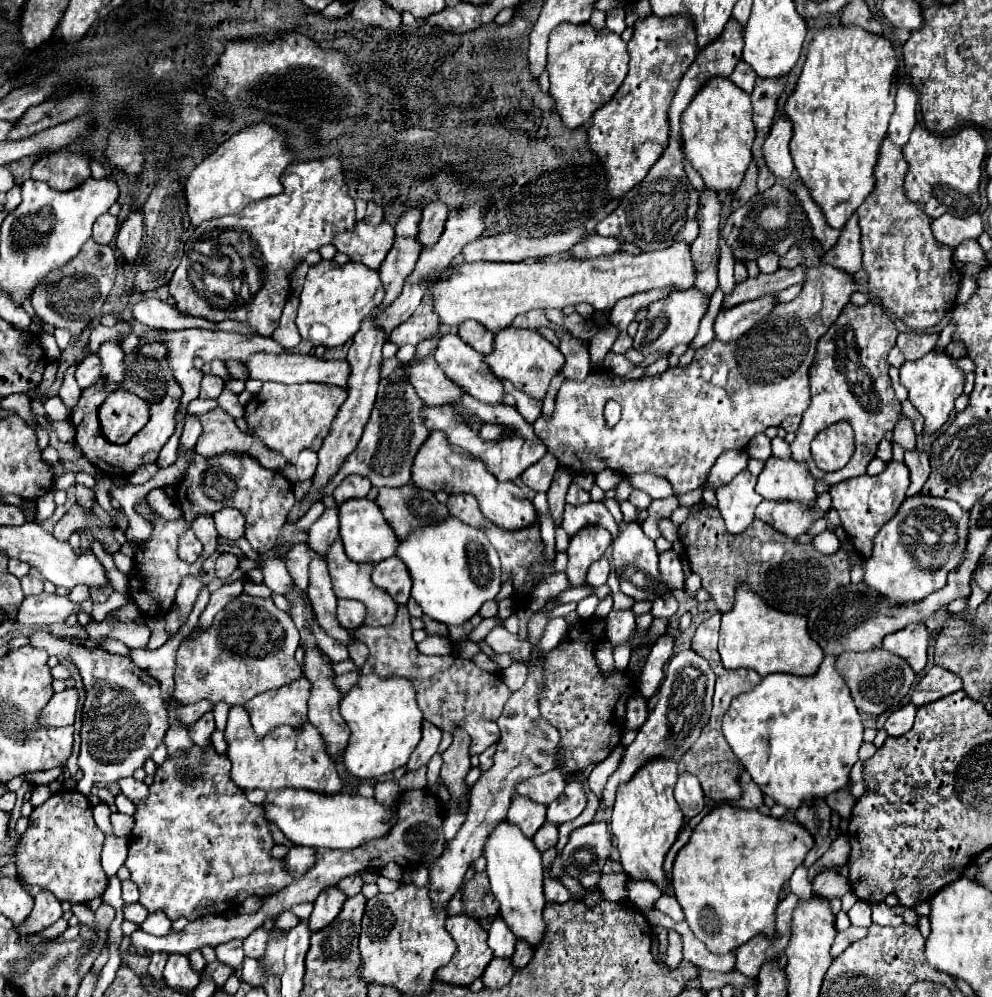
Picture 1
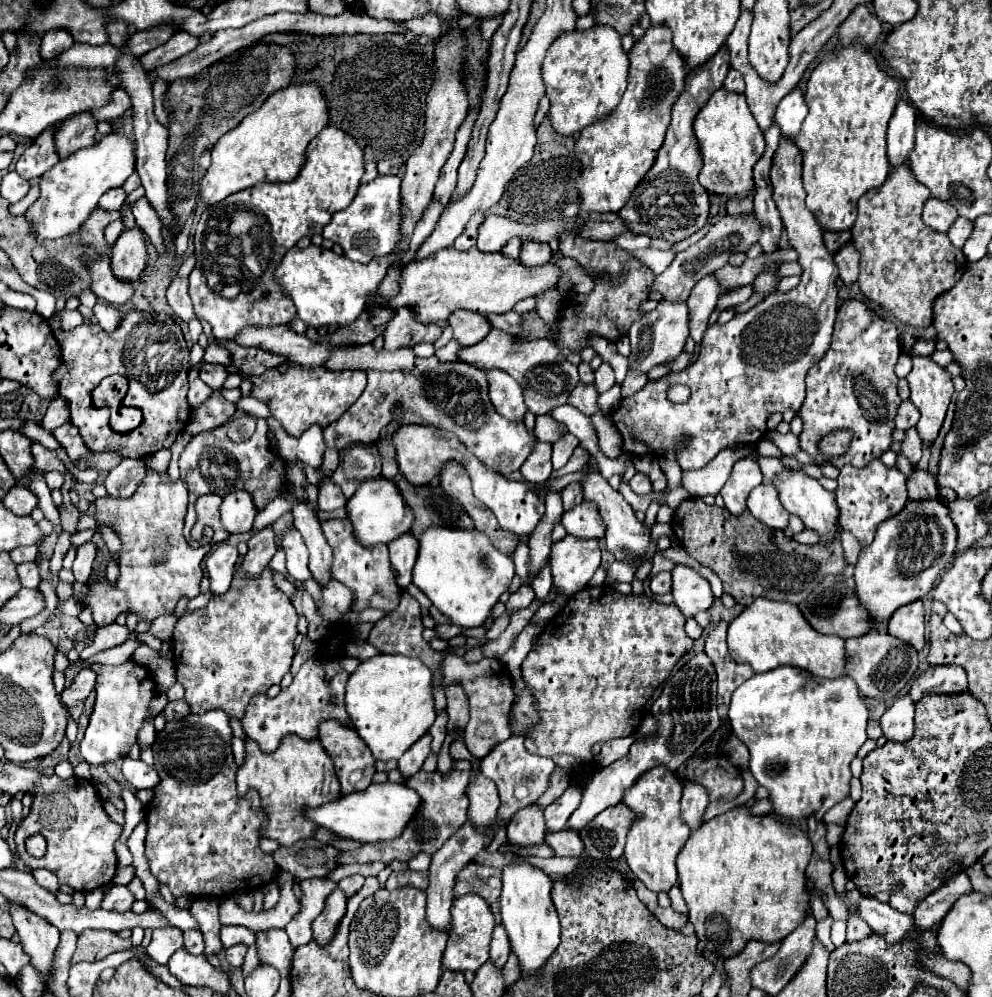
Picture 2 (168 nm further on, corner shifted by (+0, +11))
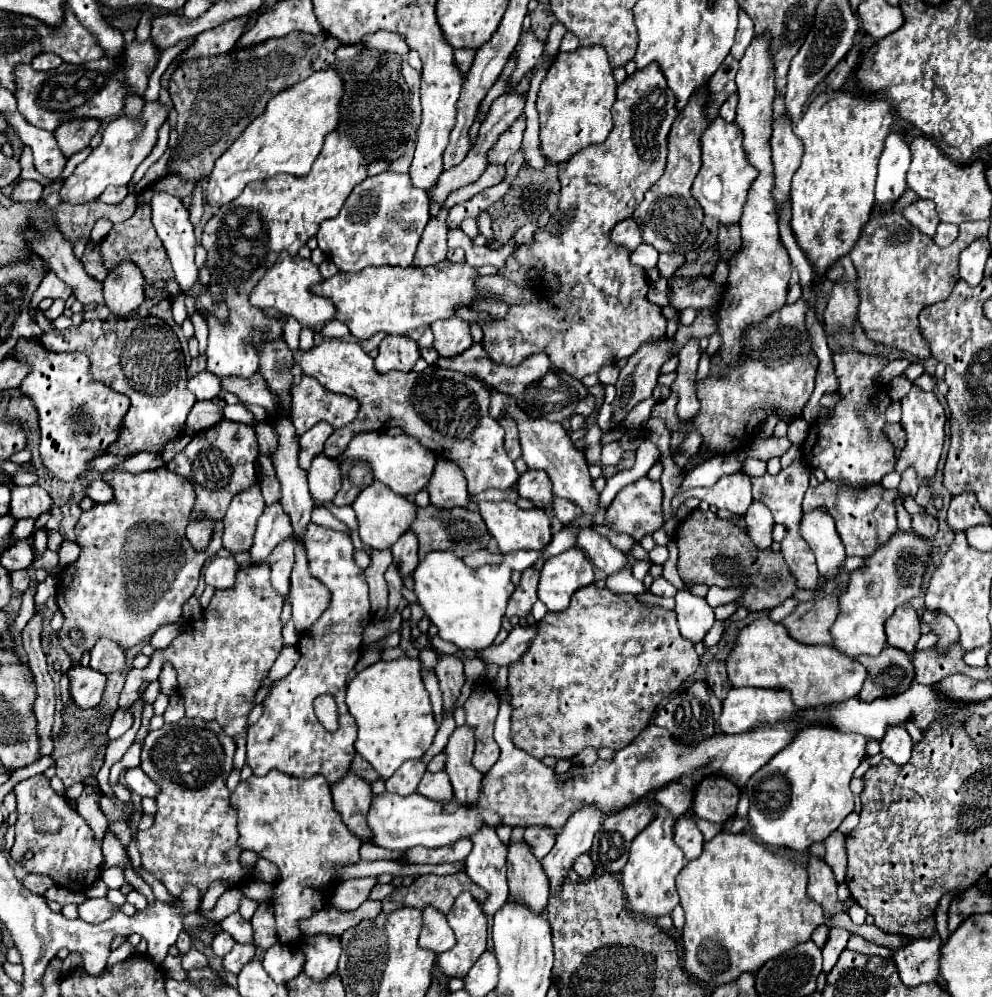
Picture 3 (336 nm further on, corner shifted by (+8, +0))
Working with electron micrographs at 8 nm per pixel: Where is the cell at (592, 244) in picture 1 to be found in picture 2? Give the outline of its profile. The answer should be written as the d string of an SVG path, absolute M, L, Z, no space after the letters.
M624 230L624 232L622 232L622 234L618 234L616 238L612 238L610 242L612 242L612 244L616 244L618 248L622 248L622 250L636 250L636 248L648 248L650 238L648 238L648 236L632 234L630 230Z

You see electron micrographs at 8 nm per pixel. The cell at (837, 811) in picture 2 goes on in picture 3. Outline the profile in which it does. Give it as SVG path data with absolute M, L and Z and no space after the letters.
M836 831L832 837L828 837L824 841L824 847L826 847L826 857L824 861L832 867L834 875L836 875L836 881L838 883L844 883L844 877L846 877L846 847L844 847L844 835L840 831Z

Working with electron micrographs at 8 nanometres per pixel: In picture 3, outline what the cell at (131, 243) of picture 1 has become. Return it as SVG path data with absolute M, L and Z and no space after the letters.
M120 265L104 281L104 301L118 317L130 317L144 301L144 275L136 265Z

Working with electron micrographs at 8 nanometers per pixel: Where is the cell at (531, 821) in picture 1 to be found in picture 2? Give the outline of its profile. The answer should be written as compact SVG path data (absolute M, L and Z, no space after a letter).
M538 804L524 806L506 826L508 840L512 844L542 844L546 834L544 808Z

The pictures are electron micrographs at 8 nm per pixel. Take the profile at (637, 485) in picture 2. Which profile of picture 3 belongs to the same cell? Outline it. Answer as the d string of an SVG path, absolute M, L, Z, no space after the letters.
M642 477L618 491L614 501L610 503L606 511L606 523L612 525L614 531L630 535L636 543L644 537L654 533L664 525L664 515L662 515L662 485L658 481L652 481L648 477Z

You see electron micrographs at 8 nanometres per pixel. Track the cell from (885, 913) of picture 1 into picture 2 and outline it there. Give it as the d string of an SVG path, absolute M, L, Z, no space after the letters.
M960 872L958 876L948 880L944 886L940 886L936 892L932 892L928 898L924 898L916 904L916 910L912 914L916 926L920 926L922 930L930 930L932 926L938 926L942 922L946 910L950 910L952 902L960 894L966 894L968 890L972 890L972 884L970 884L968 876L964 872Z

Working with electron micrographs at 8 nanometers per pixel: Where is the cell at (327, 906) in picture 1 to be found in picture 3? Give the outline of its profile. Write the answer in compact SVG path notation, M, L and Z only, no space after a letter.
M314 935L308 937L300 945L306 955L304 973L314 981L326 981L336 973L338 957L340 957L340 941L330 935Z

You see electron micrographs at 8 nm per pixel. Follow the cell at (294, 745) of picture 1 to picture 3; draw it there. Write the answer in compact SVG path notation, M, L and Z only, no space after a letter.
M280 771L264 777L252 775L230 795L230 805L238 811L238 845L278 867L270 905L274 909L276 933L282 945L300 945L300 921L328 907L338 885L336 867L360 861L360 841L354 837L334 809L332 793L324 777L300 781Z

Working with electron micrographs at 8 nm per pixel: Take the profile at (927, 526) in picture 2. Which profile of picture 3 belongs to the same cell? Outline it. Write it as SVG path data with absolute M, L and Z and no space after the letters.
M898 531L884 547L866 559L864 567L852 571L848 591L840 597L840 613L830 629L834 647L852 659L858 659L860 655L880 655L880 649L886 647L884 621L896 607L908 603L920 593L928 559L930 541L916 537L912 531Z

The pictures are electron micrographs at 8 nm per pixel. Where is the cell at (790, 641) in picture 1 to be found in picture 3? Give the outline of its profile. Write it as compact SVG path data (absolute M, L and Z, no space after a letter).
M766 615L754 619L744 627L726 659L728 677L732 687L764 687L786 689L800 709L810 709L828 703L840 703L856 697L868 677L868 671L858 661L846 657L830 645L800 645L788 637L782 623L770 621Z

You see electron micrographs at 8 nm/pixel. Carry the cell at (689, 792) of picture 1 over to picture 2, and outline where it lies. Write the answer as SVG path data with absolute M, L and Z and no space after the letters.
M684 780L684 792L682 792L682 818L684 822L694 830L702 824L702 814L708 806L708 792L702 784Z

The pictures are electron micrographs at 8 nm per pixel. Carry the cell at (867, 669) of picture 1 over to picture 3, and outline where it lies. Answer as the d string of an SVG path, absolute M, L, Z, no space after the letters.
M886 647L878 657L858 657L858 661L868 669L868 681L858 695L864 701L892 697L912 685L914 669L902 649Z

